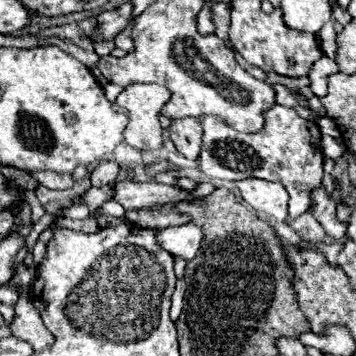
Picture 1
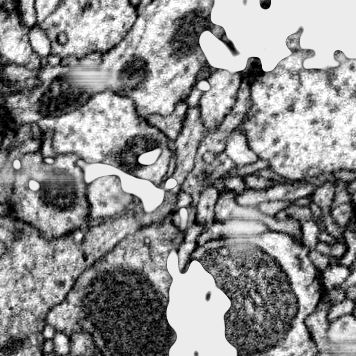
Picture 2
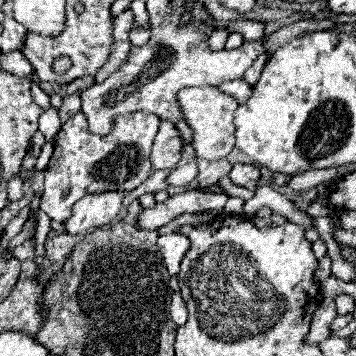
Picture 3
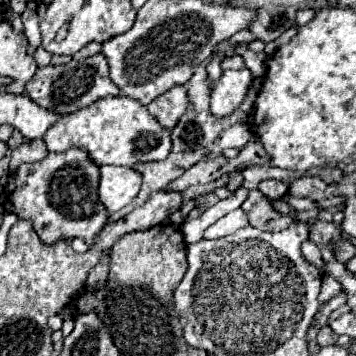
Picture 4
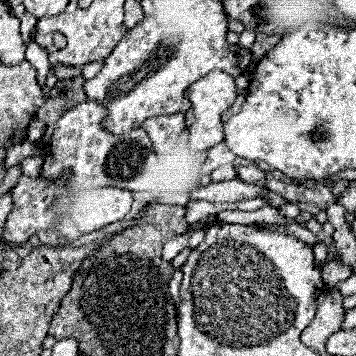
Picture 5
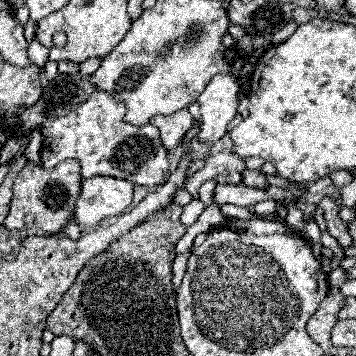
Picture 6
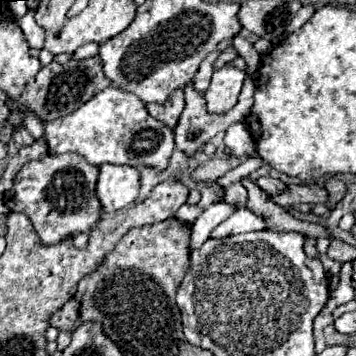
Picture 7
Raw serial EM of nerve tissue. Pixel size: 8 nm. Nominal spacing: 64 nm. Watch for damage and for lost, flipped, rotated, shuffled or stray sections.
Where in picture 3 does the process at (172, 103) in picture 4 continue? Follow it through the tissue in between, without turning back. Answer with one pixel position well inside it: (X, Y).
(167, 144)

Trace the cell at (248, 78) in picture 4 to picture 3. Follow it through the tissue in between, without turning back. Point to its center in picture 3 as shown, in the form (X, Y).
(209, 112)

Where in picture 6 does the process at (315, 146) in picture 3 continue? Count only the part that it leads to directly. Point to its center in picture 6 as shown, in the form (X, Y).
(328, 100)

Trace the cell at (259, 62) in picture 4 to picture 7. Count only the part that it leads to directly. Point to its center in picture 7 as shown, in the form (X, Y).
(245, 49)

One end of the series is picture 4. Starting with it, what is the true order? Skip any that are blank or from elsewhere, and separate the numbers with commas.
4, 7, 2, 6, 5, 1, 3

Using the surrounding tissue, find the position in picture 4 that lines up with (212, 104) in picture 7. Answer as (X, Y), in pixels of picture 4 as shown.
(213, 108)

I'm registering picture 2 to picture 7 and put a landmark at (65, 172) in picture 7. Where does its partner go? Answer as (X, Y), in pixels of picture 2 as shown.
(62, 171)

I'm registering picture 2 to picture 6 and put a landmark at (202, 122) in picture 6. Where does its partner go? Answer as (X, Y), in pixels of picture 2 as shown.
(200, 119)

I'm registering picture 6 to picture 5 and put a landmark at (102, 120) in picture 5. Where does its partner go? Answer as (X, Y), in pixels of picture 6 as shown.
(105, 117)

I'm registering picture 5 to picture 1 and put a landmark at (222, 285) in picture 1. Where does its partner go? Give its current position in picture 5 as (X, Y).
(131, 290)

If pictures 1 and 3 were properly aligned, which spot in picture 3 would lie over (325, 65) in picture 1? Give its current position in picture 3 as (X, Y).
(24, 62)

